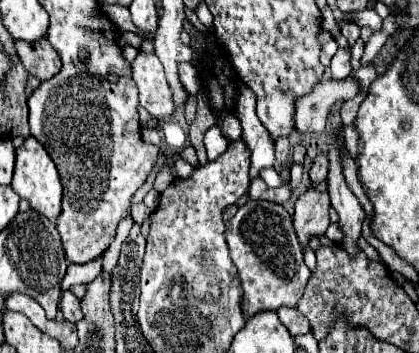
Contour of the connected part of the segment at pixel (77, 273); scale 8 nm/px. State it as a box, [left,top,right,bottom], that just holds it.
[61,257,101,293]

